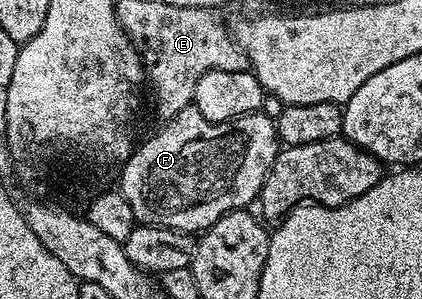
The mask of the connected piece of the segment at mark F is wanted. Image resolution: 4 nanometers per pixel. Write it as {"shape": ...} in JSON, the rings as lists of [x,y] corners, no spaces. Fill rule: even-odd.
{"shape":[[[196,108],[180,111],[165,122],[159,133],[139,144],[121,166],[120,188],[128,207],[132,207],[135,222],[140,225],[159,225],[180,233],[201,234],[233,209],[246,209],[258,200],[264,179],[280,151],[278,126],[275,118],[261,111],[245,113],[231,121],[209,121]]]}

